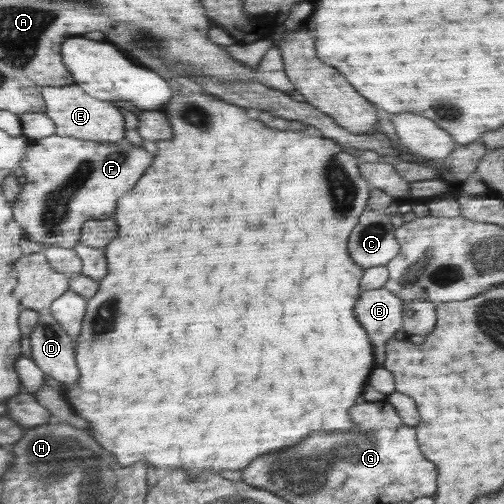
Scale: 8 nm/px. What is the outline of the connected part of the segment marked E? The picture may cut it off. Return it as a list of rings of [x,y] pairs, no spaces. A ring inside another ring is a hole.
[[[78,84],[45,87],[45,113],[54,121],[55,134],[78,137],[104,143],[115,143],[124,138],[124,120],[114,102],[98,100],[88,95]]]

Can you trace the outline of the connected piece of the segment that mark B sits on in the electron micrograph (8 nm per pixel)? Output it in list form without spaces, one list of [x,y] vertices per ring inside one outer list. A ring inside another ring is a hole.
[[[382,287],[364,291],[354,306],[355,316],[366,329],[373,346],[374,369],[383,367],[384,345],[403,326],[403,303],[399,296]]]

